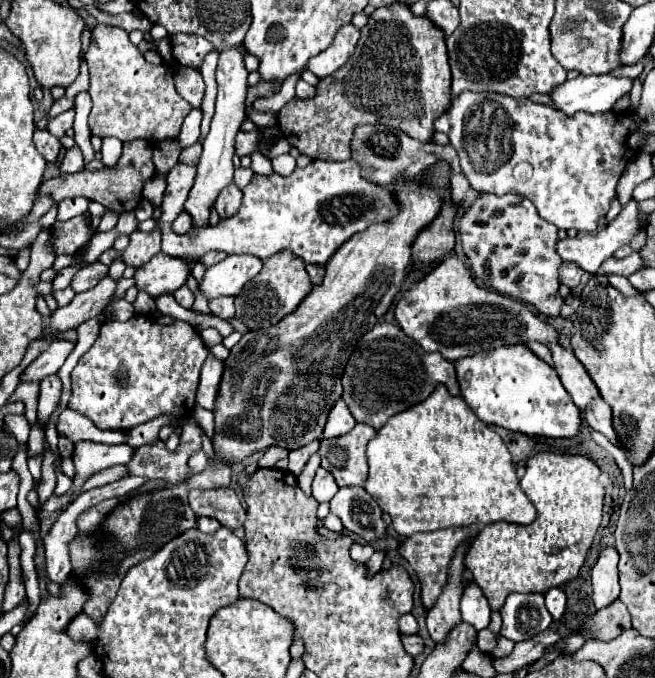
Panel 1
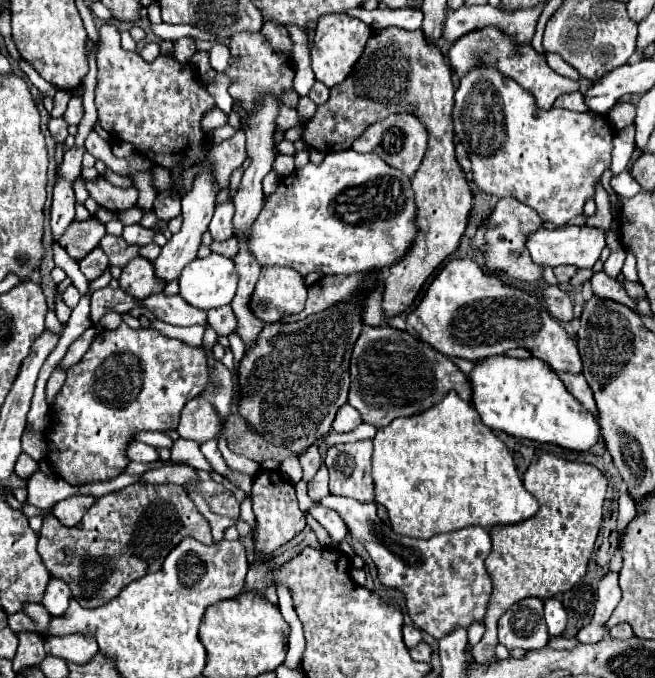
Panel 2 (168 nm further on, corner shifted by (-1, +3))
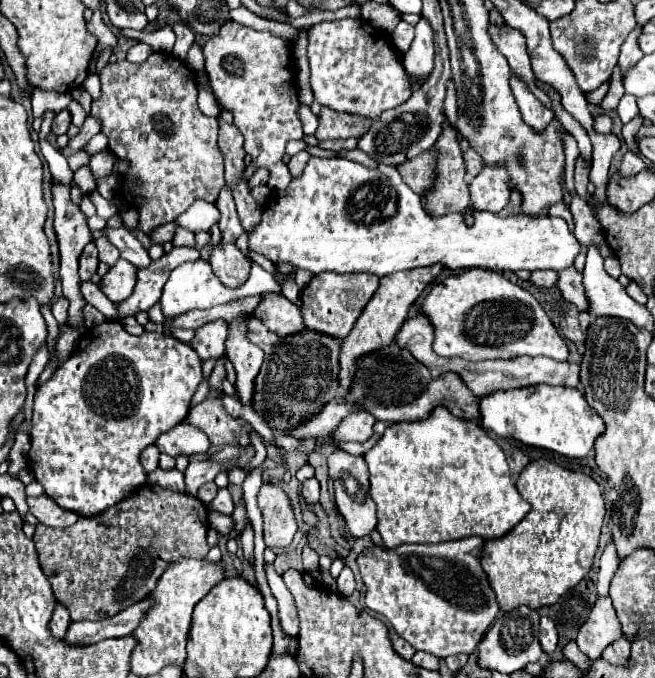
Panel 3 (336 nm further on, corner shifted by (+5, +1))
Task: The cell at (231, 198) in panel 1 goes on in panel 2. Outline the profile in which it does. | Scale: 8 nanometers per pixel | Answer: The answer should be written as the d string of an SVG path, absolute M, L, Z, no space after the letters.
M226 200L216 208L214 218L208 226L208 232L212 234L214 242L224 242L232 236L232 216L234 216L234 206L230 200Z

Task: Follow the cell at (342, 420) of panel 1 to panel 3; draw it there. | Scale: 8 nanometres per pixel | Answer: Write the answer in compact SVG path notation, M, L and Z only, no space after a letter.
M354 410L336 426L332 440L334 442L364 442L372 436L372 426L374 418L366 410Z

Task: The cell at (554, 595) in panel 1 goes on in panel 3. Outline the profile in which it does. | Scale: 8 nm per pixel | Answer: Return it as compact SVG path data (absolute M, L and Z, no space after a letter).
M542 616L540 618L540 644L542 644L542 650L546 654L552 654L556 650L556 644L558 644L558 632L556 632L556 624L552 618L548 616Z

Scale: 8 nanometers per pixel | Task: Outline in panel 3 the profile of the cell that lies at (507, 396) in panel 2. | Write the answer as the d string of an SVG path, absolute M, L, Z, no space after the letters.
M544 384L540 388L496 390L496 394L488 394L480 402L480 424L502 438L514 438L526 446L546 448L568 458L588 456L596 436L604 432L602 418L588 406L580 390Z

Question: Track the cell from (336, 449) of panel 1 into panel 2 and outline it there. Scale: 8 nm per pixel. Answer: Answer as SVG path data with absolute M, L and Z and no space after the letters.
M372 440L336 444L328 450L326 468L330 472L330 492L354 498L358 502L374 500L374 482L370 474Z

